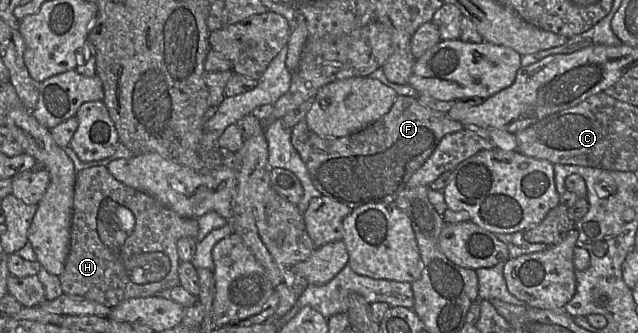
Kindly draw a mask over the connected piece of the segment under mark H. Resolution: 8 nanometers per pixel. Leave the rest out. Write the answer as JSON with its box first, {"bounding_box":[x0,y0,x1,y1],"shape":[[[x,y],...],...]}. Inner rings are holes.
{"bounding_box":[59,166,198,308],"shape":[[[106,166],[83,169],[76,175],[69,254],[59,275],[63,293],[82,296],[113,308],[126,299],[154,296],[178,286],[180,260],[177,241],[181,237],[196,238],[198,232],[197,219],[182,217],[152,195],[121,183]]]}

